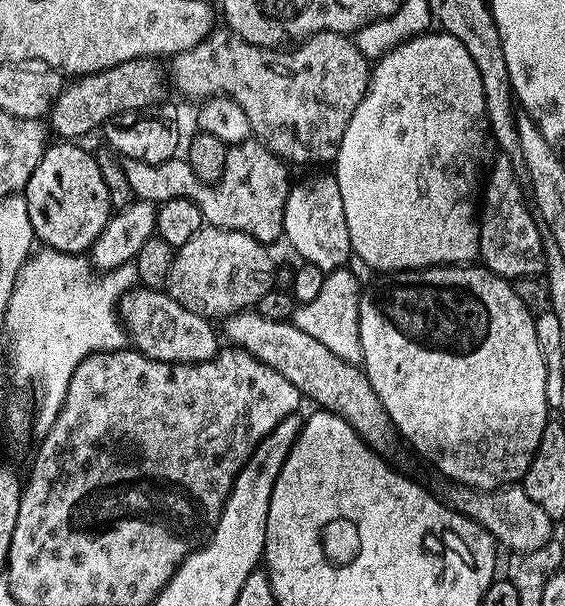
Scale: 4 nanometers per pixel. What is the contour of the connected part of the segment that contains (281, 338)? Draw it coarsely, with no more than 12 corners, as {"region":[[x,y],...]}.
{"region":[[223,319],[233,347],[282,372],[389,456],[398,435],[355,362],[291,321]]}

